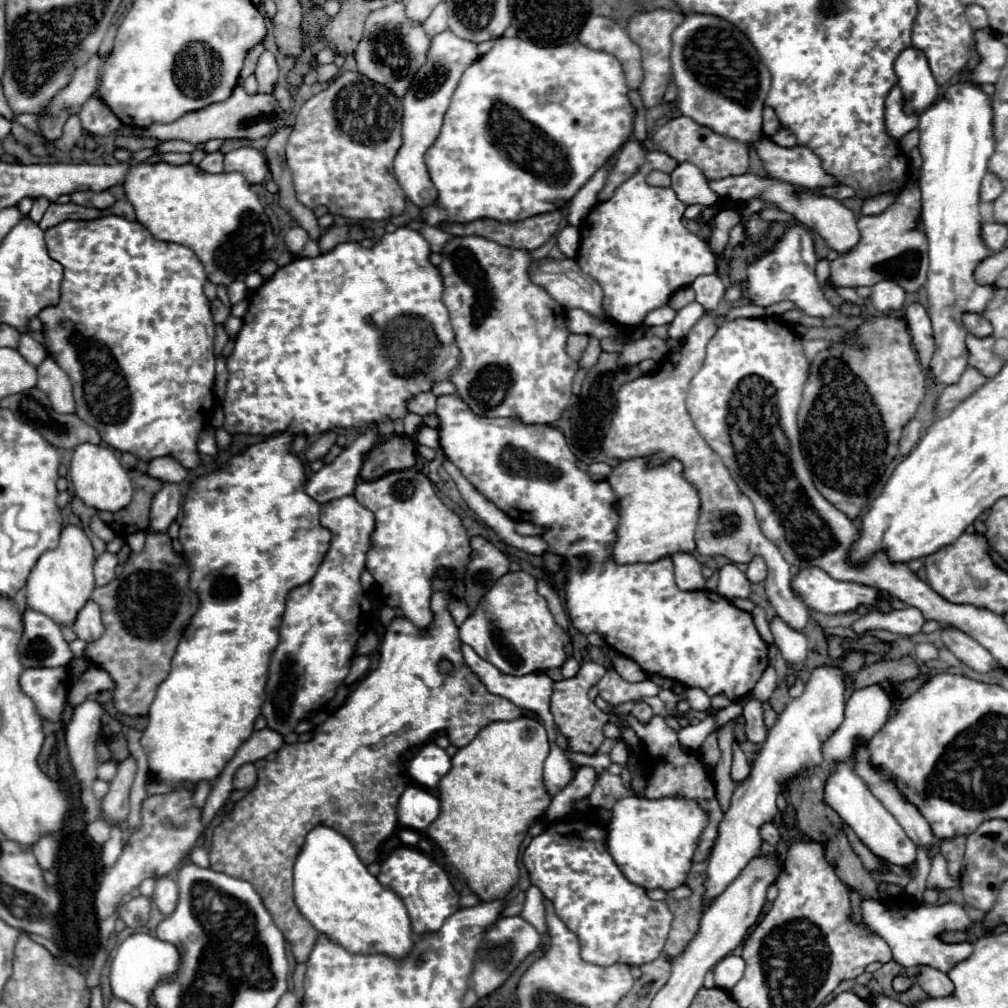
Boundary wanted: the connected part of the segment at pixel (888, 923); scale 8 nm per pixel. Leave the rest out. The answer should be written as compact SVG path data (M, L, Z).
M885 894L879 898L865 898L861 900L861 914L863 924L875 932L879 938L883 938L893 954L893 960L905 968L911 966L933 966L941 972L949 972L957 962L965 960L973 952L971 942L943 942L939 934L953 932L953 930L973 930L973 920L969 918L967 910L957 902L945 902L935 906L923 906L923 904L911 904L909 906L893 906Z

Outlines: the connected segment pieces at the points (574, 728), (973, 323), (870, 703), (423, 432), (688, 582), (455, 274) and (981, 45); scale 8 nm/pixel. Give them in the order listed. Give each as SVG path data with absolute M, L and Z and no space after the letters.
M595 662L581 664L579 672L573 678L557 680L553 682L553 694L551 694L551 714L555 720L555 728L565 736L567 750L569 752L581 752L581 754L595 754L599 746L603 744L603 726L609 722L609 714L599 710L593 700L589 700L587 692L591 686L595 686L601 676L605 674L605 666Z
M965 312L963 314L963 324L965 324L967 332L971 332L977 338L987 338L987 336L993 334L993 326L991 326L991 322L983 314Z
M873 684L873 686L869 686L869 688L863 688L863 690L853 692L853 696L849 698L847 708L845 708L845 722L843 722L843 724L839 726L839 730L823 744L823 756L825 756L825 760L829 760L831 766L833 766L835 762L839 762L839 760L849 760L849 758L853 756L853 748L855 748L855 744L857 744L859 738L869 740L869 738L873 738L873 736L883 728L883 724L887 722L889 710L891 710L891 700L889 700L889 696L883 692L881 686Z
M421 426L417 428L415 432L415 440L419 444L425 444L429 448L437 448L439 446L439 432L435 428L429 428L429 426Z
M675 554L671 558L675 564L675 582L681 590L703 590L705 588L701 564L691 554Z
M453 236L441 250L441 264L439 264L439 274L443 278L443 304L449 310L449 318L451 318L451 328L455 332L455 340L457 340L457 348L461 352L461 362L457 364L457 370L453 370L453 374L449 374L449 382L455 384L457 394L461 396L461 400L477 414L477 416L487 416L487 418L495 418L495 416L503 416L503 418L517 418L525 424L553 424L563 410L567 408L573 392L571 392L571 384L573 384L573 376L579 368L579 364L567 354L565 344L567 344L567 336L569 330L565 326L565 308L561 308L543 286L537 286L531 282L529 278L529 266L531 266L533 258L531 252L527 250L513 250L507 246L501 246L497 242L489 242L487 238L477 238L477 236Z
M987 30L975 32L975 50L979 56L977 66L971 70L971 80L979 84L993 84L1007 58L1007 46Z

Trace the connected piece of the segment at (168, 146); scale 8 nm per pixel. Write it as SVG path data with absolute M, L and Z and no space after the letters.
M169 140L169 142L161 142L157 144L155 152L163 154L163 152L193 152L195 146L189 142L181 142L181 140Z

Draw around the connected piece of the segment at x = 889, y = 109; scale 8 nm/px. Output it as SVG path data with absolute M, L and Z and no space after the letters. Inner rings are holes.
M893 86L885 98L885 126L887 134L895 140L905 136L909 130L917 128L917 116L909 116L903 112L903 96L899 86Z

